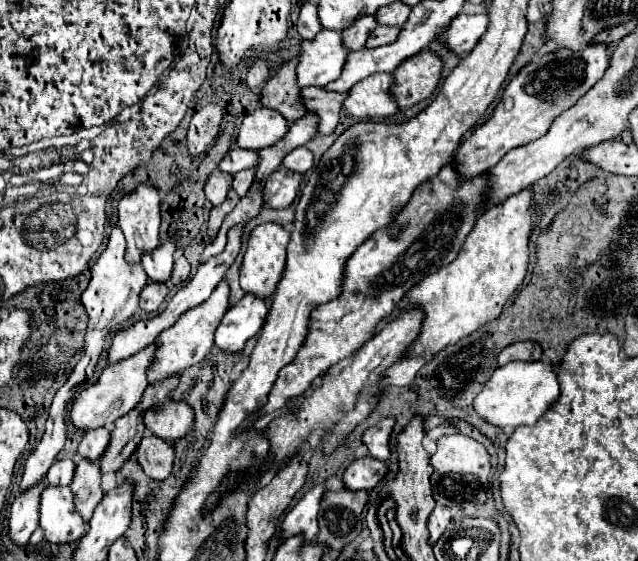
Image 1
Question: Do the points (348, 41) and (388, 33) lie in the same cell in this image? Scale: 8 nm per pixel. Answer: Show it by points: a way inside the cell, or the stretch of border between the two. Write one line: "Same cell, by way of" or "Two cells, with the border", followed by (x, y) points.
Two cells, with the border (365, 46), (368, 37), (371, 35), (371, 32), (379, 24)

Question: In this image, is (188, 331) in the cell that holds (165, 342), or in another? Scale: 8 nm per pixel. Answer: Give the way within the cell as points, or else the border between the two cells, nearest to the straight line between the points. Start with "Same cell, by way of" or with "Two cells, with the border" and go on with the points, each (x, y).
Same cell, by way of (176, 338)

